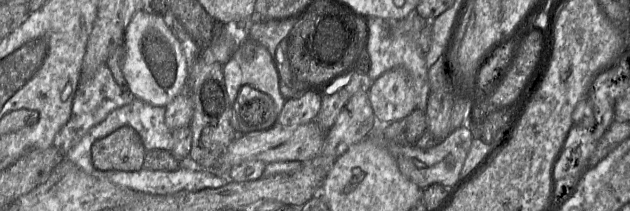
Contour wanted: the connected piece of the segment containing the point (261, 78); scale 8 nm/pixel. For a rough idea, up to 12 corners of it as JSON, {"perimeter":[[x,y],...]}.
{"perimeter":[[240,42],[233,59],[241,86],[271,96],[278,117],[286,99],[268,50]]}

